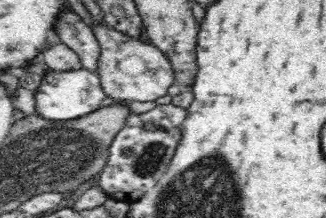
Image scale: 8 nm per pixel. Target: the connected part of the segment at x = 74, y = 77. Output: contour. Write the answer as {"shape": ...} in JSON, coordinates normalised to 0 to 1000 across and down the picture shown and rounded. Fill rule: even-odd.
{"shape":[[[267,312],[181,330],[147,321],[107,417],[107,514],[144,550],[218,550],[291,514],[325,445],[304,353]]]}

